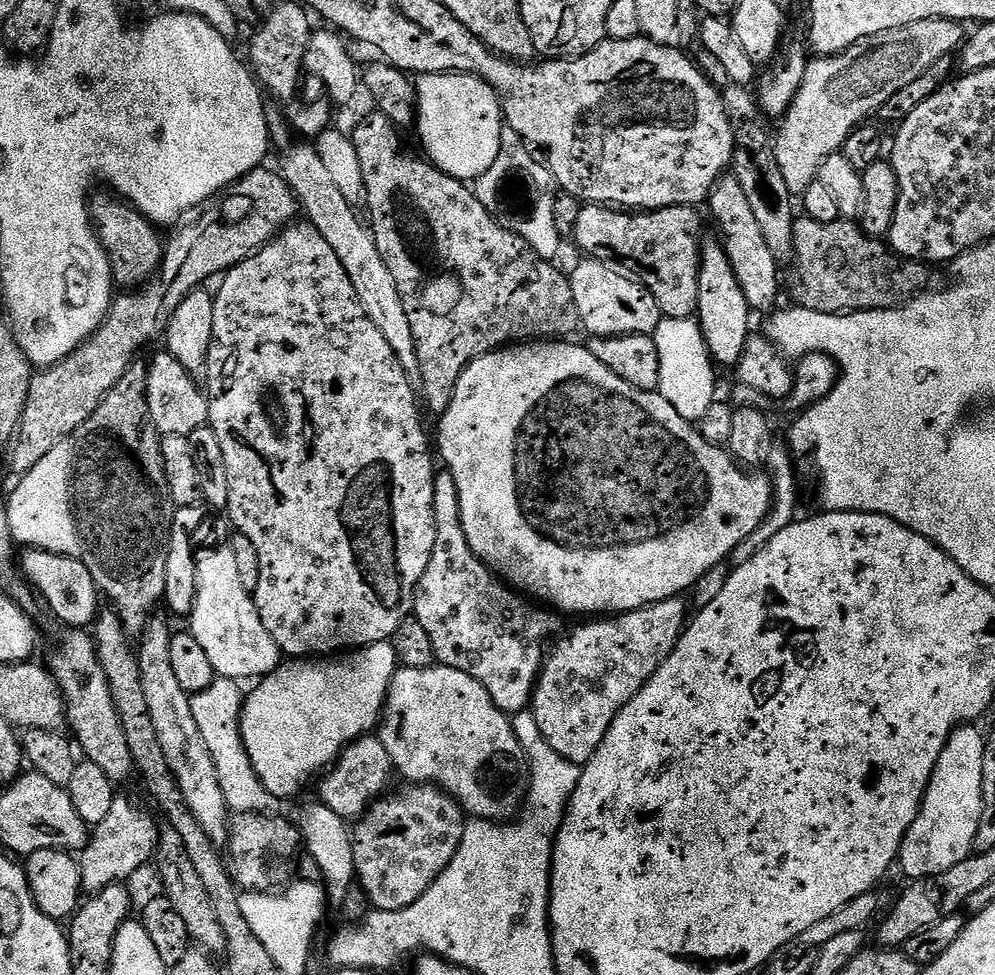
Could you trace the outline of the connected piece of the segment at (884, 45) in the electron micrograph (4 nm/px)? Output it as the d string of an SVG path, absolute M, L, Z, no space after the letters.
M926 16L918 22L898 24L894 30L882 30L865 35L864 39L849 43L848 47L833 56L816 56L809 59L806 72L802 78L802 86L788 107L788 113L779 121L780 129L775 129L774 143L778 166L782 170L782 178L786 178L786 186L790 186L793 194L803 194L818 179L822 162L828 156L841 151L846 138L859 125L879 113L880 107L902 86L910 86L914 78L922 78L934 62L943 56L952 56L966 39L965 29L960 29L955 19L942 16Z

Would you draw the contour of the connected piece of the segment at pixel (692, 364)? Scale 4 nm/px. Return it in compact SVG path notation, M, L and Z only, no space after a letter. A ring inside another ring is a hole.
M661 319L655 333L660 359L660 395L682 414L689 422L699 422L702 414L706 414L710 403L708 396L708 379L711 378L711 368L714 361L708 354L708 347L704 345L704 335L699 323L695 319L669 320Z

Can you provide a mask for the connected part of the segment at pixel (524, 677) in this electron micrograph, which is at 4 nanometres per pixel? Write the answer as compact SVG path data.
M446 470L437 471L434 482L434 522L434 554L430 554L430 566L426 566L426 574L422 574L416 588L415 618L430 634L434 654L443 667L462 670L462 674L482 682L486 694L494 698L494 706L502 711L525 711L544 667L544 643L561 635L561 617L529 602L470 550L460 521L460 496L454 478Z

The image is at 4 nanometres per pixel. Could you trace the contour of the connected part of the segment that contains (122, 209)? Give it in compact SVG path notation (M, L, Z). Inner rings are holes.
M93 195L90 200L90 223L96 230L96 237L100 239L100 244L104 251L108 253L108 261L110 262L110 270L112 271L113 281L117 285L121 284L121 289L135 290L148 283L153 276L160 271L160 264L164 261L164 245L165 241L160 240L157 225L150 223L147 218L139 212L131 204L123 199L117 198L115 195L108 196Z

